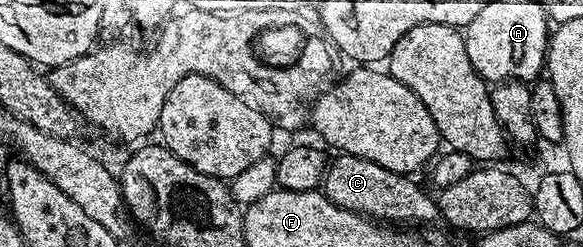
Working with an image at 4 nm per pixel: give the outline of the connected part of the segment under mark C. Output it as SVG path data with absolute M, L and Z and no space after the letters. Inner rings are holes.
M336 154L327 165L321 190L333 205L356 211L368 219L387 225L415 225L431 223L440 218L436 200L431 199L414 183L414 178L398 175L373 161L365 161L356 155Z

